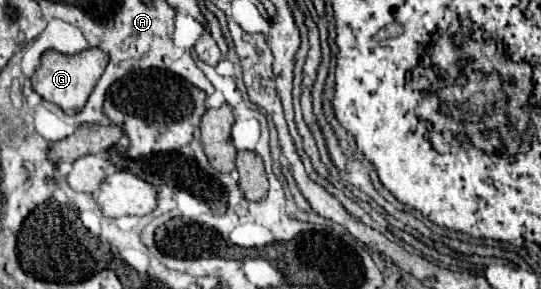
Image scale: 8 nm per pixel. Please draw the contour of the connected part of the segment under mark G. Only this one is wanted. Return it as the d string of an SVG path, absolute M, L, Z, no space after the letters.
M88 48L84 52L66 56L54 50L46 50L40 58L40 66L32 74L32 88L48 102L58 104L66 114L76 114L84 108L88 96L92 94L96 82L100 80L104 68L108 64L108 56L98 48Z

